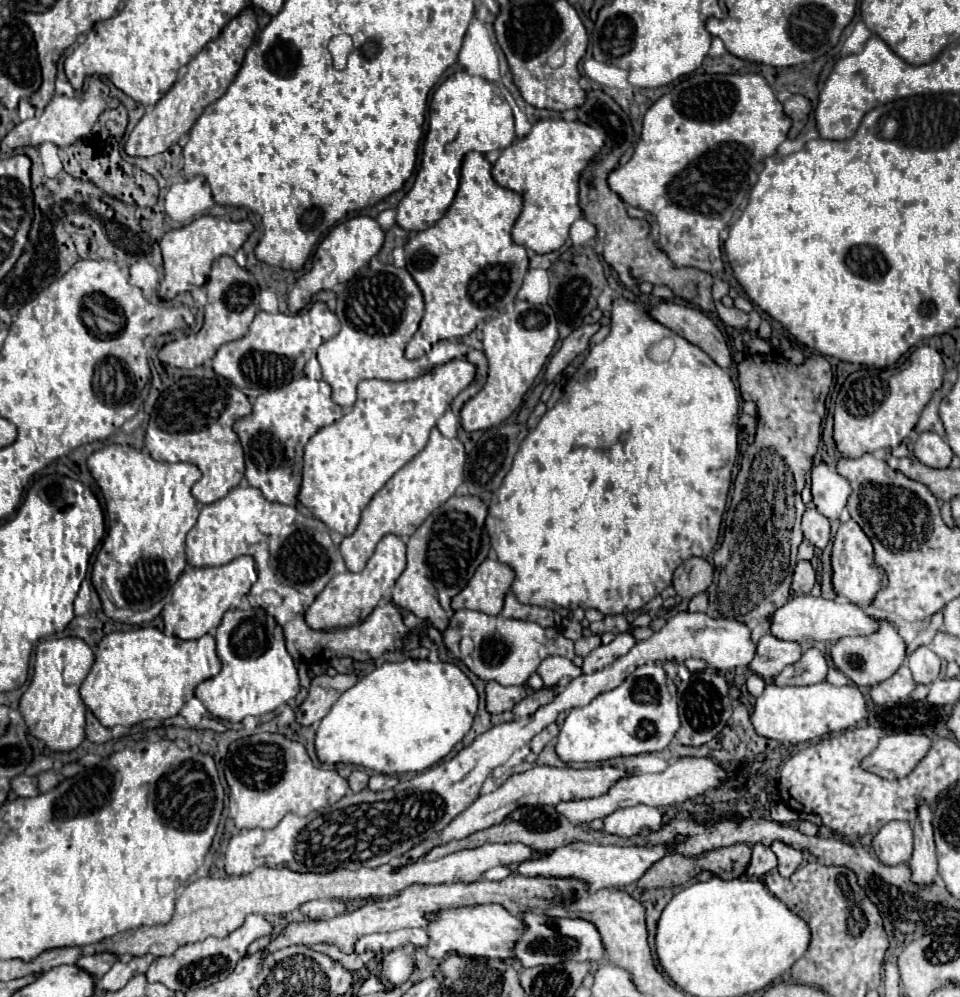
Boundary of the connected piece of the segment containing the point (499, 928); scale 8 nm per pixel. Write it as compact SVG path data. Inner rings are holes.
M478 904L462 906L452 910L440 910L426 914L428 926L428 946L426 954L430 958L444 958L444 954L460 954L474 958L512 958L512 944L520 936L524 922L518 916L512 916L500 904Z

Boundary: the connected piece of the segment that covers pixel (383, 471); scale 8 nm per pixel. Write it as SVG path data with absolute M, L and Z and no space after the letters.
M450 360L436 366L416 380L404 382L386 382L386 380L362 380L358 384L358 400L352 410L342 416L338 422L320 428L304 446L304 468L302 484L298 492L298 502L308 508L316 518L320 518L332 532L350 536L358 522L360 514L372 496L418 452L424 450L430 430L436 426L436 420L446 412L450 402L474 380L476 366L468 360Z

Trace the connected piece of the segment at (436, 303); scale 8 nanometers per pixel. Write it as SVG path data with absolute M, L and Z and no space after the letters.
M468 152L468 156L464 156L464 164L462 164L460 188L458 188L456 198L454 198L454 202L450 204L448 212L444 214L444 218L438 220L434 226L430 226L430 228L418 232L418 234L416 234L412 240L408 240L408 244L404 246L406 270L412 274L412 278L414 278L416 284L420 286L420 290L422 290L422 294L424 294L424 302L426 302L424 318L422 318L417 332L405 348L405 356L408 359L416 359L428 353L438 340L444 340L444 338L462 338L462 336L470 334L470 332L478 326L478 322L488 320L488 318L492 318L494 314L498 316L498 314L500 314L500 308L502 308L502 312L504 312L506 306L514 302L514 298L516 298L516 294L518 294L518 290L520 290L520 284L522 284L522 280L524 280L524 276L526 276L526 272L528 272L528 254L526 254L526 248L524 248L524 246L518 246L518 244L512 242L512 238L510 238L510 230L512 230L512 226L514 226L514 222L516 222L520 210L522 210L522 196L516 194L516 192L512 192L512 190L508 190L508 188L502 188L500 184L496 184L494 178L492 178L492 174L490 174L490 170L492 170L492 164L486 160L484 154L480 154L480 152Z

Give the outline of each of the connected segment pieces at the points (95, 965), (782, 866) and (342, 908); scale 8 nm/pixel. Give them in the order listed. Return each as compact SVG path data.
M98 952L98 954L92 954L92 956L82 956L78 958L76 966L86 970L92 978L100 978L104 976L104 972L108 972L108 968L116 962L116 956L112 954L106 954L106 952Z
M774 842L772 846L772 852L776 854L776 858L778 858L778 872L784 876L784 878L788 878L798 866L800 866L800 862L802 862L802 852L800 850L794 850L792 846L788 846L788 844L784 844L784 842Z
M310 900L300 906L300 912L310 920L334 918L346 912L346 904L342 900Z

